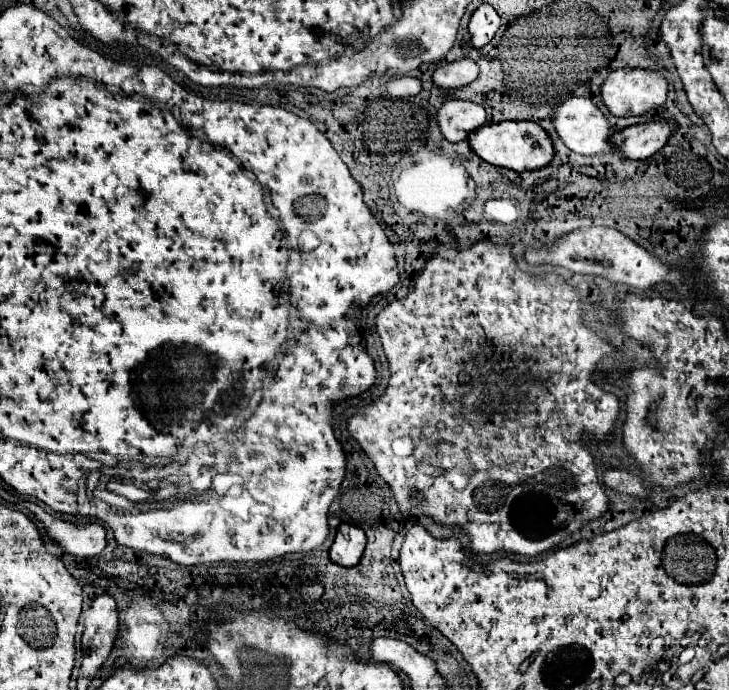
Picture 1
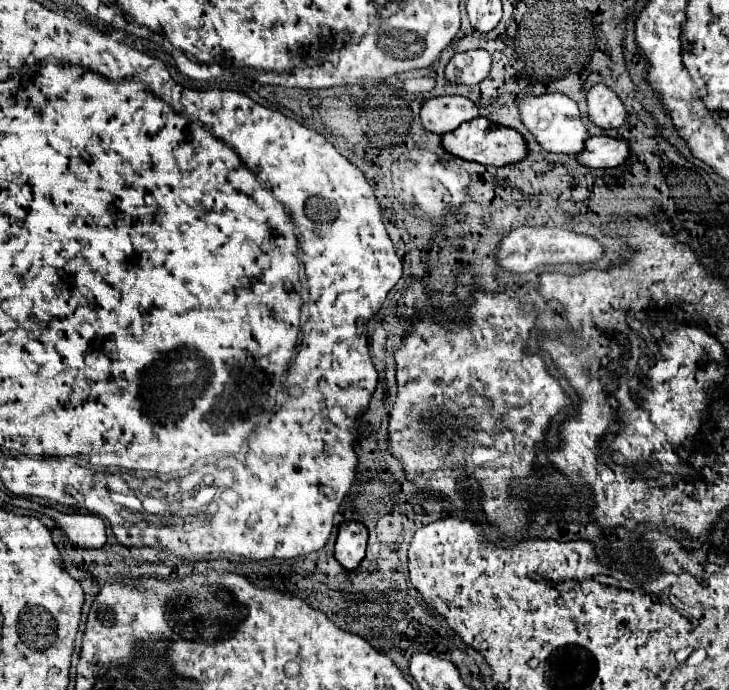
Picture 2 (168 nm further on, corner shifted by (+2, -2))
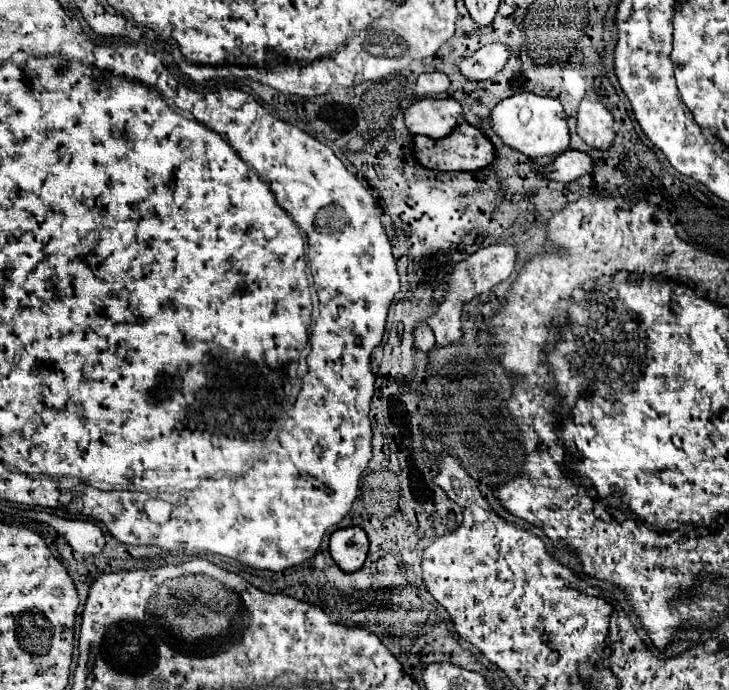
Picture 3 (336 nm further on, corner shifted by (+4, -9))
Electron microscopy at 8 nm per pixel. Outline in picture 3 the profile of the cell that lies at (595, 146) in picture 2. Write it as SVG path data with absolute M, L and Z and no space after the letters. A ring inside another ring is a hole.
M579 150L563 152L561 156L555 158L551 166L545 168L549 178L559 180L559 182L573 182L575 178L593 174L593 170L595 170L593 158L587 152L579 152Z

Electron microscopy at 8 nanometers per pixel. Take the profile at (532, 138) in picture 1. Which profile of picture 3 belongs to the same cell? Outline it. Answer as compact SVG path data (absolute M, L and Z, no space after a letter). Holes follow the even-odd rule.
M463 122L459 124L449 136L441 140L433 140L429 136L417 136L415 140L415 158L425 166L433 170L481 170L497 158L497 152L491 144L491 140L483 134L481 128L473 128L471 124Z

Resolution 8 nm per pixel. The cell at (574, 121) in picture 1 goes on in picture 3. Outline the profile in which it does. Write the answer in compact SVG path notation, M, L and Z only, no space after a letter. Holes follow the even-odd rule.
M527 92L515 94L511 98L505 98L501 104L497 104L491 116L491 124L493 124L493 130L501 136L501 140L507 146L531 158L541 158L541 156L555 158L571 148L567 116L563 112L559 98L537 96L537 94L527 94Z

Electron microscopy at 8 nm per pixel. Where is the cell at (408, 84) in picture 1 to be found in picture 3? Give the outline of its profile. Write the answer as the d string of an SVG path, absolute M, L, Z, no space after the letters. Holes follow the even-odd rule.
M441 72L421 74L415 82L415 94L417 96L439 96L447 88L449 88L449 78Z

